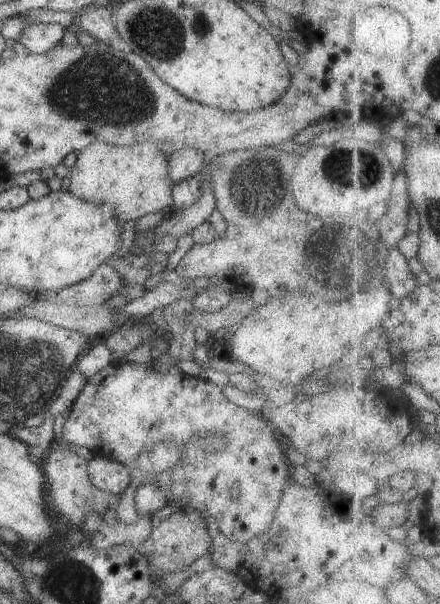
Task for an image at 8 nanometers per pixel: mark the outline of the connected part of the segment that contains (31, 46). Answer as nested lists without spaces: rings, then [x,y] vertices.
[[[42,22],[26,24],[20,34],[19,41],[25,49],[28,49],[28,52],[46,53],[62,41],[65,30],[60,24]]]

